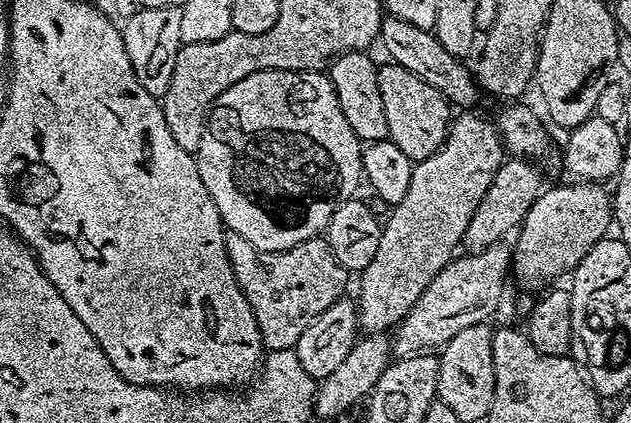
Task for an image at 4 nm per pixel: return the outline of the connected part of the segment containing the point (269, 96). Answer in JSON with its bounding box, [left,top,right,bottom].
[193,70,353,248]

